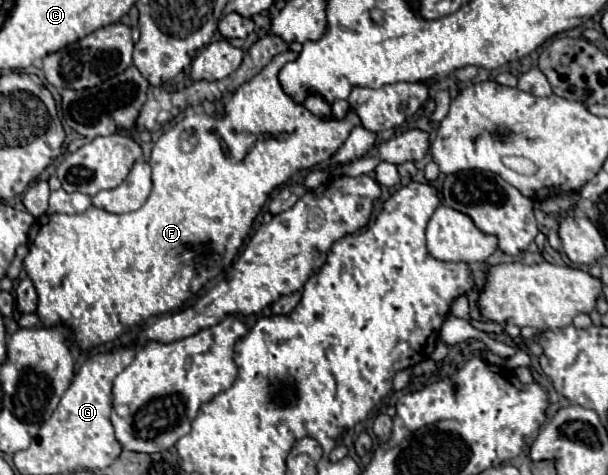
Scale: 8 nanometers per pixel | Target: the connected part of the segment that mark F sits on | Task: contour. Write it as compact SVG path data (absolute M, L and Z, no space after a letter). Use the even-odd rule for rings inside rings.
M291 50L277 54L257 76L253 76L253 80L233 92L221 118L207 122L207 114L187 114L163 132L155 142L149 160L153 168L153 190L139 210L129 214L111 214L91 206L83 214L45 214L35 220L29 230L29 254L25 256L23 266L37 288L37 314L45 326L61 322L67 324L73 330L75 344L89 350L97 344L115 340L125 332L125 326L135 326L149 316L179 308L211 278L231 266L269 194L279 184L287 182L297 170L307 170L328 161L351 130L361 126L361 120L357 120L357 114L351 108L343 120L321 120L285 94L277 74L285 62L295 58L297 52ZM229 130L257 136L255 144L239 162L233 162L233 156L225 156L219 148L219 132Z

